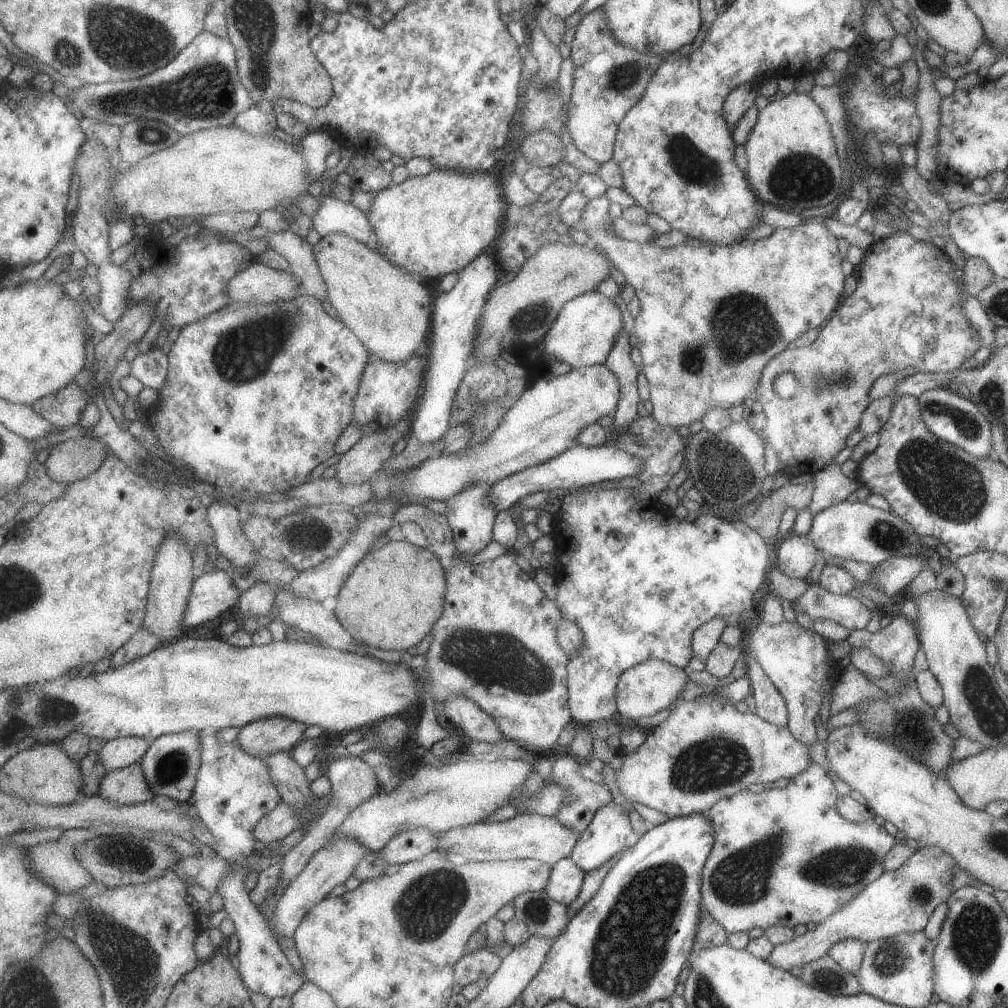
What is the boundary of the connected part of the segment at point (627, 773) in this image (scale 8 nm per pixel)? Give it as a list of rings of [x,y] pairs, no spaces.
[[[709,694],[685,696],[670,707],[670,716],[647,734],[644,744],[632,754],[624,754],[624,766],[615,772],[617,787],[627,803],[640,803],[670,818],[700,814],[710,810],[720,798],[730,798],[752,784],[794,778],[810,766],[810,745],[794,738],[788,726],[776,726],[756,713],[741,713],[733,704],[720,702]]]

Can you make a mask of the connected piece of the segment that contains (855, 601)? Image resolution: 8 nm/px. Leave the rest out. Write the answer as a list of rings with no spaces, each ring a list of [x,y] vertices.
[[[814,584],[792,604],[795,610],[808,614],[813,621],[820,618],[834,620],[834,622],[844,625],[849,631],[866,628],[872,618],[872,610],[867,608],[855,595],[837,595]]]

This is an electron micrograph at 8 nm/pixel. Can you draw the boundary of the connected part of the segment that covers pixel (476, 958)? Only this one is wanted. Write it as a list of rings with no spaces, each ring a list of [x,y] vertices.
[[[486,947],[476,952],[467,952],[458,961],[456,978],[457,983],[461,987],[473,985],[475,982],[484,979],[492,979],[496,973],[502,968],[504,959],[498,956],[493,948]]]

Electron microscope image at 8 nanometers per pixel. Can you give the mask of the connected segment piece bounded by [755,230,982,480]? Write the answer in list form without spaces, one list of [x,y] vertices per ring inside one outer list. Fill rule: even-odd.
[[[898,230],[894,232],[890,238],[878,240],[878,242],[872,243],[864,251],[862,262],[860,262],[854,273],[857,279],[855,291],[842,299],[838,308],[821,327],[818,338],[816,338],[811,345],[800,348],[788,348],[768,361],[759,380],[758,388],[755,392],[755,400],[758,400],[763,406],[763,413],[766,415],[766,425],[761,435],[766,444],[770,444],[777,454],[780,474],[784,474],[792,480],[801,480],[813,476],[820,469],[824,468],[824,466],[828,466],[828,464],[832,463],[834,457],[847,447],[846,440],[848,440],[848,436],[858,429],[858,424],[860,424],[860,420],[862,420],[862,414],[864,414],[864,410],[866,410],[866,407],[871,403],[870,396],[868,395],[870,388],[872,388],[872,384],[874,384],[874,381],[880,378],[880,376],[894,374],[895,372],[904,370],[904,368],[912,368],[912,366],[916,367],[916,370],[920,372],[928,373],[944,373],[950,372],[950,370],[960,371],[960,366],[968,360],[968,358],[974,356],[982,344],[980,344],[978,330],[974,330],[974,326],[970,326],[970,322],[968,322],[968,318],[966,318],[966,314],[964,314],[961,293],[966,292],[967,289],[964,287],[963,283],[960,283],[960,277],[958,277],[955,270],[954,264],[952,264],[948,254],[946,254],[943,248],[934,245],[932,242],[917,240],[910,235],[908,231]],[[782,372],[792,372],[792,374],[798,376],[798,380],[800,380],[802,386],[802,390],[798,396],[784,400],[784,398],[780,398],[780,396],[776,394],[776,390],[774,390],[774,380],[776,380]]]

